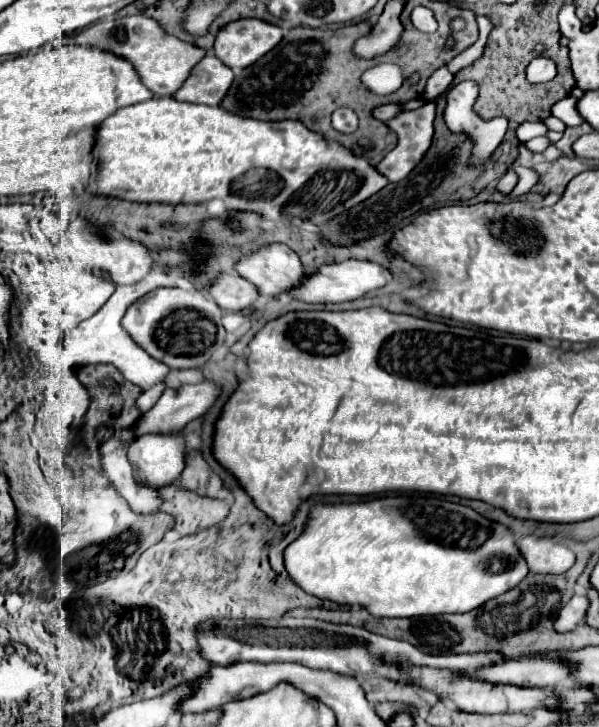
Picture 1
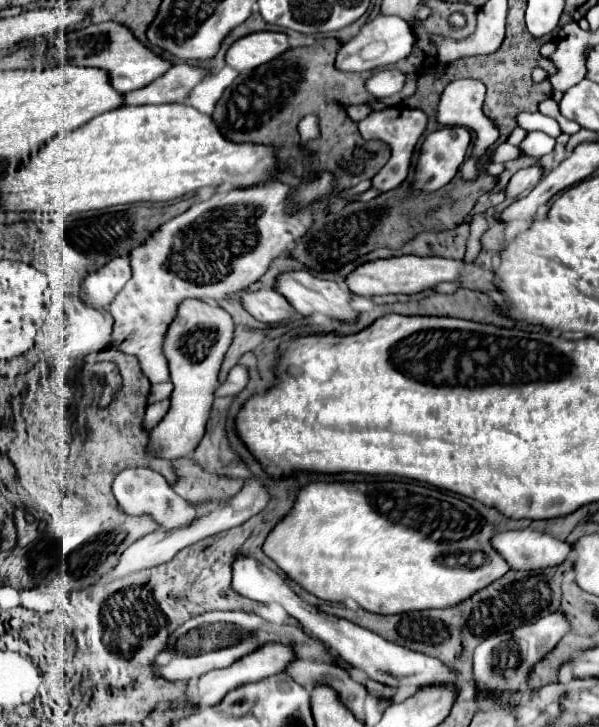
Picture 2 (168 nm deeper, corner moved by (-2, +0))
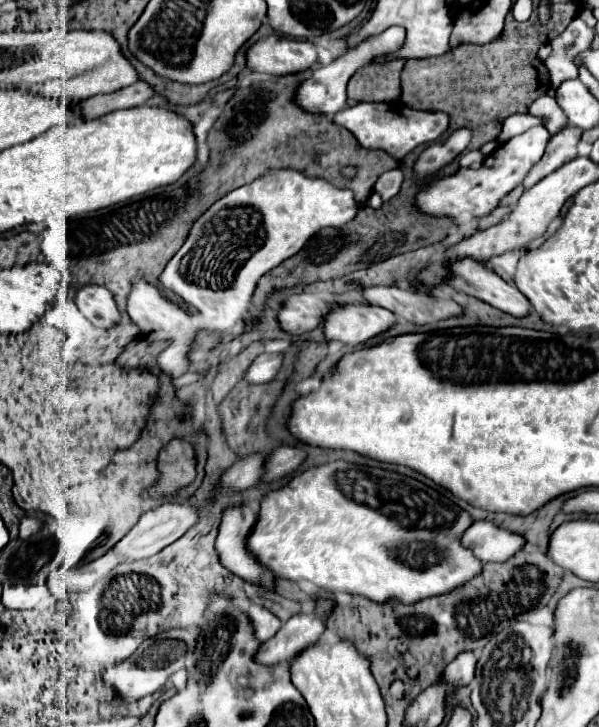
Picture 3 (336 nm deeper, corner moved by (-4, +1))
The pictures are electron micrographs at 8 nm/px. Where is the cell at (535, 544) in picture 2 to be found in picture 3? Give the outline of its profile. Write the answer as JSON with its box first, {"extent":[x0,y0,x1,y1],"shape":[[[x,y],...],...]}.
{"extent":[463,521,527,563],"shape":[[[475,521],[473,527],[465,531],[463,543],[465,547],[473,549],[479,559],[495,563],[509,561],[513,555],[527,547],[527,539],[523,535],[499,529],[489,521]]]}

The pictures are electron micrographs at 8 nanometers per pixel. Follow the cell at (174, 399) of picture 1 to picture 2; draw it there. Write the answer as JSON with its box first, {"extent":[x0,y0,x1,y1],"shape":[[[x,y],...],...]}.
{"extent":[215,366,249,396],"shape":[[[235,366],[229,372],[227,380],[223,384],[219,384],[215,396],[235,396],[235,394],[239,394],[247,386],[247,382],[249,382],[247,368],[245,366]]]}

